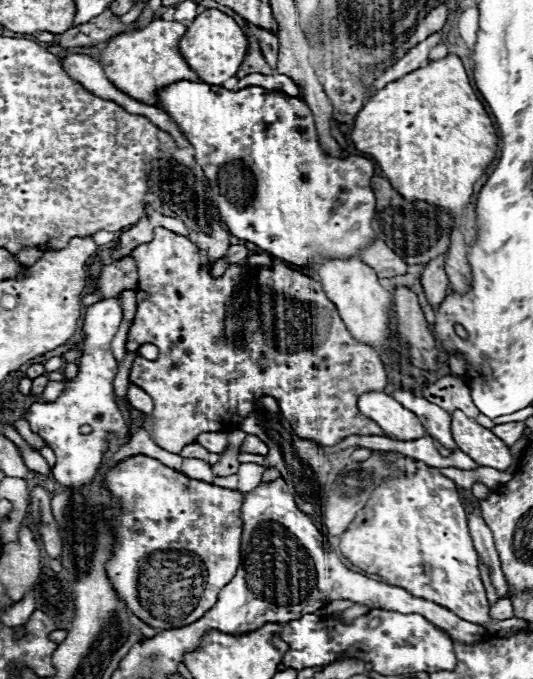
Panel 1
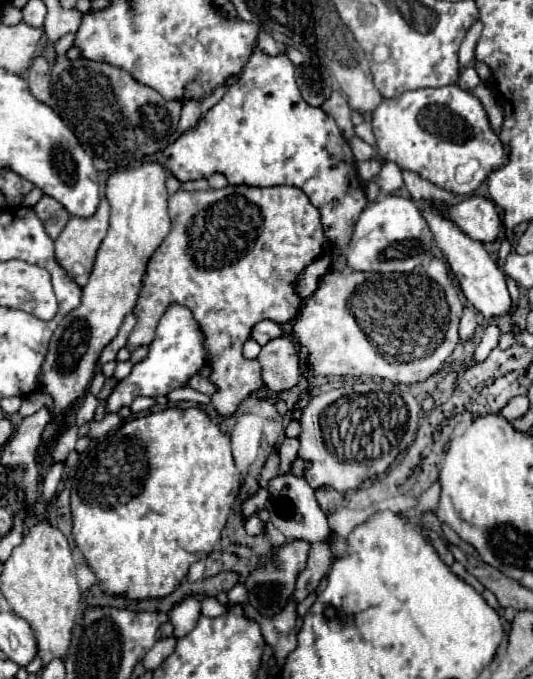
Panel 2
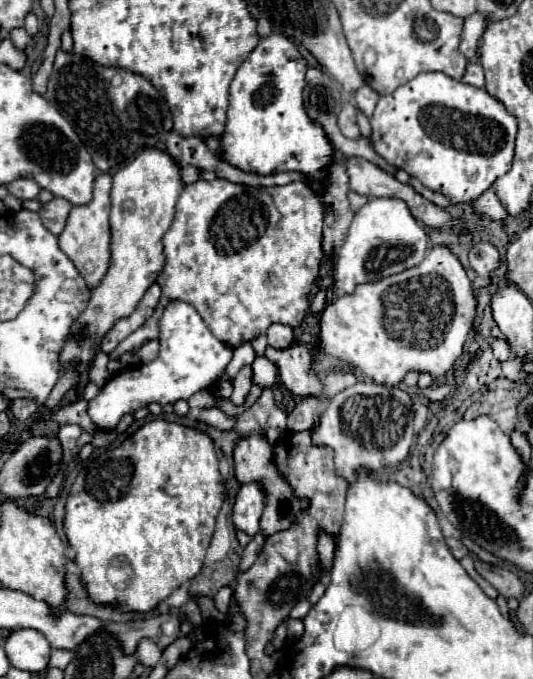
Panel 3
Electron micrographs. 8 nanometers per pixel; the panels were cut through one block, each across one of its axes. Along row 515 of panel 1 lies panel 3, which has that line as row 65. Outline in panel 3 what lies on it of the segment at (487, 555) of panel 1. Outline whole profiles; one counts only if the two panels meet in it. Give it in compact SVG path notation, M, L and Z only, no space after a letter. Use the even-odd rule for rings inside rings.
M476 60L468 62L468 68L466 68L466 74L462 76L462 82L478 86L478 88L484 86L484 68L480 66L480 62L476 62Z

